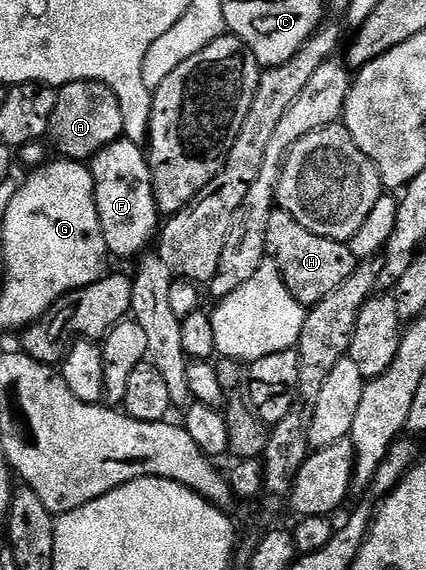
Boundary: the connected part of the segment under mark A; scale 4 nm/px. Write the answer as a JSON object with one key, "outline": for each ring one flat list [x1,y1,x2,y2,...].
{"outline":[[69,82,67,85,57,90,57,103,55,113,51,116,48,137,53,138,57,145,57,150,62,159,70,162,88,163,107,144,117,142,123,137,123,111,119,108,119,100,115,92,107,84,102,82]]}

